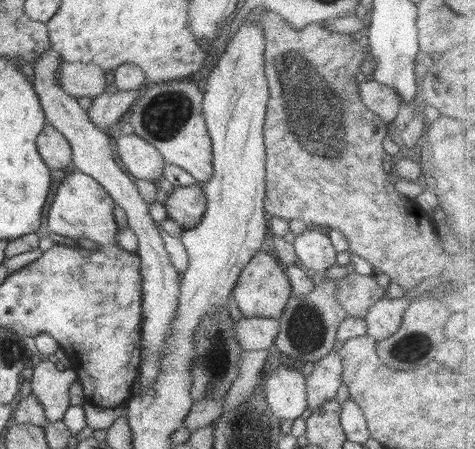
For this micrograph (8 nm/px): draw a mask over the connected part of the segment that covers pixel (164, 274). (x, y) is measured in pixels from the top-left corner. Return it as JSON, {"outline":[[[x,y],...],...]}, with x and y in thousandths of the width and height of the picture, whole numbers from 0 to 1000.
{"outline":[[[107,105],[74,131],[74,180],[67,185],[69,200],[78,212],[91,258],[99,276],[109,278],[124,292],[145,318],[154,343],[154,365],[166,381],[179,383],[204,401],[221,425],[234,437],[240,454],[263,470],[272,508],[288,521],[291,552],[286,566],[295,572],[295,615],[301,621],[297,637],[297,768],[295,784],[295,875],[318,866],[322,849],[339,835],[339,800],[352,771],[352,746],[360,733],[360,719],[373,706],[377,684],[377,648],[381,648],[381,606],[364,592],[356,577],[345,537],[316,481],[312,454],[297,439],[288,414],[272,388],[263,388],[242,365],[234,332],[232,307],[192,272],[185,247],[179,247],[164,229],[162,218],[141,212],[118,180],[118,156],[124,134],[131,129]]]}

